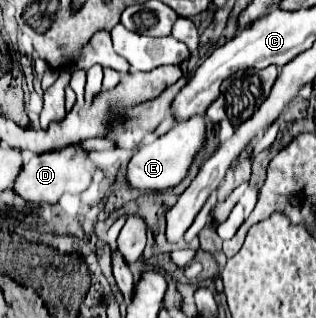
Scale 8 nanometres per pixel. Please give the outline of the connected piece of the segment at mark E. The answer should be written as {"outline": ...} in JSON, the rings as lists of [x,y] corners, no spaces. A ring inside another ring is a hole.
{"outline":[[[191,117],[181,125],[175,125],[163,137],[157,137],[153,143],[135,151],[133,159],[127,165],[127,183],[133,189],[141,191],[163,191],[175,187],[187,175],[191,161],[203,149],[205,143],[205,117]]]}

